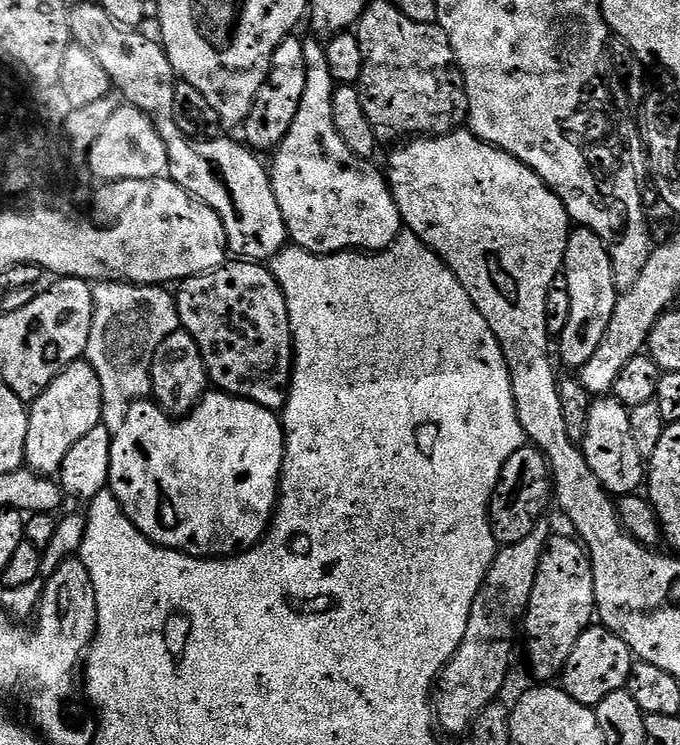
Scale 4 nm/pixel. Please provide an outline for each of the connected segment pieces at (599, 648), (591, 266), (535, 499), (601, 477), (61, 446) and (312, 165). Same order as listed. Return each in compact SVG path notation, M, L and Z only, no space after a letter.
M603 626L587 628L582 638L574 642L570 658L566 658L566 666L562 673L563 690L570 694L570 698L574 698L574 702L594 706L602 702L602 698L627 689L633 663L634 657L630 646L626 646L622 637Z
M576 226L569 231L562 274L570 290L570 322L558 337L558 360L568 370L579 370L583 364L590 362L594 350L598 350L604 328L610 326L610 314L614 314L617 298L612 287L612 263L608 250L589 228Z
M535 446L519 448L506 462L502 474L492 491L492 502L488 505L488 521L492 523L492 533L497 545L522 542L530 530L545 519L544 511L553 499L552 473L548 470L548 459Z
M611 394L593 399L590 422L586 422L586 438L582 445L590 470L594 470L598 482L602 482L606 491L616 498L633 495L639 489L636 487L639 484L641 487L646 480L646 461L634 447L628 413L629 409Z
M81 358L62 369L44 392L31 402L26 430L25 465L40 476L55 477L62 466L62 458L70 454L74 442L90 434L90 430L101 423L102 382L98 382L94 366Z
M319 39L304 40L306 50L306 91L302 94L302 102L298 102L298 114L294 114L294 122L290 122L290 130L286 130L286 138L274 150L270 160L272 189L278 202L278 210L282 210L282 218L286 222L289 241L295 247L313 252L315 256L332 256L335 252L351 252L359 250L365 254L383 252L391 248L400 237L402 221L400 211L392 197L392 190L383 171L375 168L375 163L358 158L342 142L338 130L334 126L333 92L338 85L330 74L330 62L326 62L326 47Z

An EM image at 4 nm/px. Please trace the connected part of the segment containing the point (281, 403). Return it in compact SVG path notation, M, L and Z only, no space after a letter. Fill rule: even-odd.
M231 262L216 268L212 272L204 272L200 276L192 276L189 280L179 285L180 292L175 293L176 309L180 319L180 328L198 342L198 350L202 350L202 362L208 371L209 381L219 391L229 392L232 396L241 396L250 402L258 402L258 406L269 408L271 412L279 413L286 406L288 401L288 386L292 383L292 331L290 330L290 314L286 310L286 298L278 286L278 282L272 277L271 271L260 262Z

